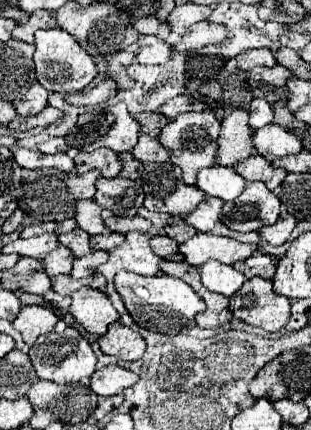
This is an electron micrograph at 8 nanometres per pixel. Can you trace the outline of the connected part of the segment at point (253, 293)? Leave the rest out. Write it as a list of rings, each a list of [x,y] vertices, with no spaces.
[[[251,278],[231,296],[229,310],[235,318],[259,326],[267,332],[279,332],[291,320],[291,302],[273,290],[271,280]]]

